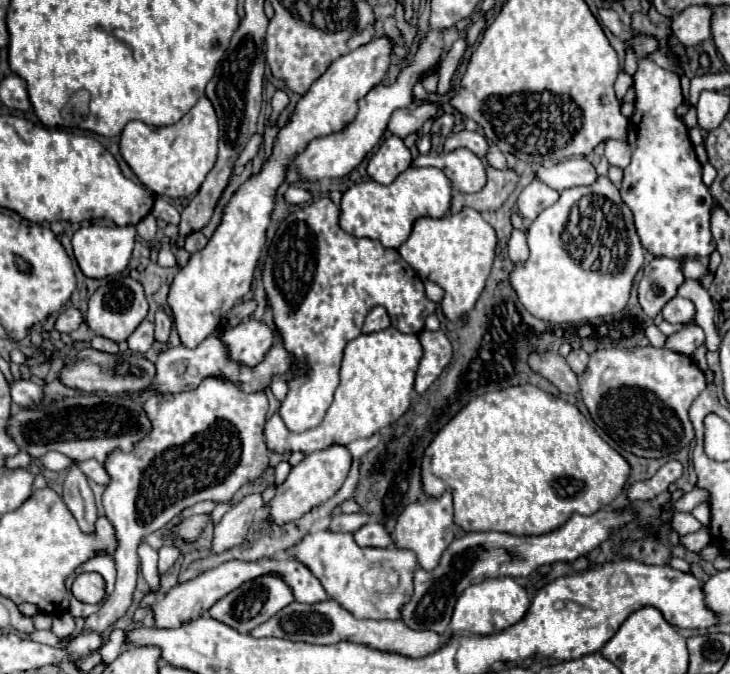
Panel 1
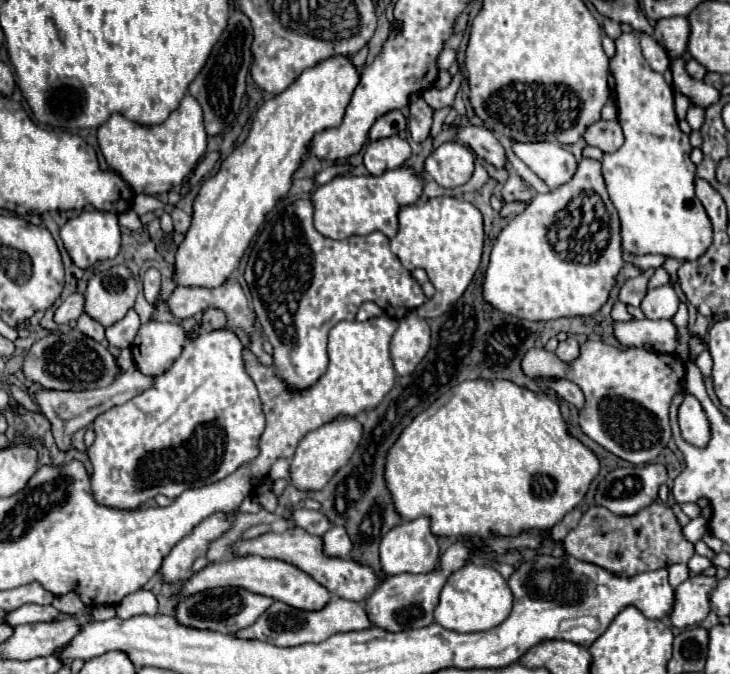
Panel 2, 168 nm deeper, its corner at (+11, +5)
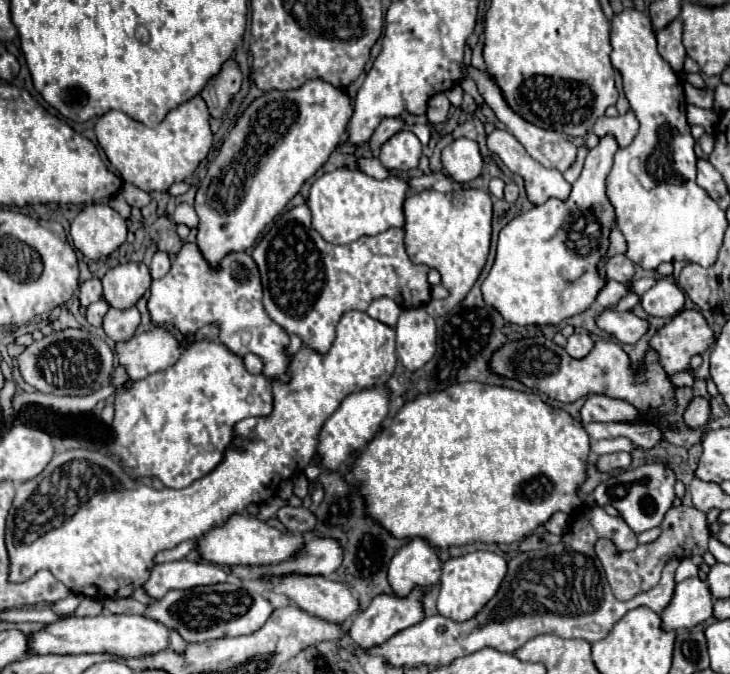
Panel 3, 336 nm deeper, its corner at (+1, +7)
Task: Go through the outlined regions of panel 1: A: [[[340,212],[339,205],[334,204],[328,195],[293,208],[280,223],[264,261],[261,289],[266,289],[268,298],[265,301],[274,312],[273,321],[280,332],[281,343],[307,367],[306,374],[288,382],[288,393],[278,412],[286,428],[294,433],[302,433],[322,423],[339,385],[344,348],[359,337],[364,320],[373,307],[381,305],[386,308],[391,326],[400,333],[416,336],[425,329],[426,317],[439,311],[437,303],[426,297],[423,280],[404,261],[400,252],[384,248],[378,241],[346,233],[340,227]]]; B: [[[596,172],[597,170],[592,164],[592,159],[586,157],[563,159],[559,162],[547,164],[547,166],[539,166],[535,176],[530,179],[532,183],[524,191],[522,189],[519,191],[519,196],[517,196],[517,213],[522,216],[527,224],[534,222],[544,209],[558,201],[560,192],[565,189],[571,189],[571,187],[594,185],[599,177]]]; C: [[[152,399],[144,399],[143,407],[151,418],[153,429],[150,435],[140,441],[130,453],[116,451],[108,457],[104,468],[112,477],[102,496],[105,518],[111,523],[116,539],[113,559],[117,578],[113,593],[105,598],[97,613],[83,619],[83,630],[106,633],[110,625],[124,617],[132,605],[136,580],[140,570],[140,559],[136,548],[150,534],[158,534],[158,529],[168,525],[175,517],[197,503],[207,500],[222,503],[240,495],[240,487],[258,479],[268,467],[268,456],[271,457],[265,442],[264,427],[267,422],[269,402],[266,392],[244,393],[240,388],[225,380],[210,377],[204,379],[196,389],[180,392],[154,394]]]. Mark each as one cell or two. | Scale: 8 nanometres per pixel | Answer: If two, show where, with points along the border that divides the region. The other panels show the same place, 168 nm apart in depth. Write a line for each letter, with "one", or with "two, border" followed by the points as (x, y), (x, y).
A: one
B: two, border (534, 177), (539, 178), (559, 192)
C: one

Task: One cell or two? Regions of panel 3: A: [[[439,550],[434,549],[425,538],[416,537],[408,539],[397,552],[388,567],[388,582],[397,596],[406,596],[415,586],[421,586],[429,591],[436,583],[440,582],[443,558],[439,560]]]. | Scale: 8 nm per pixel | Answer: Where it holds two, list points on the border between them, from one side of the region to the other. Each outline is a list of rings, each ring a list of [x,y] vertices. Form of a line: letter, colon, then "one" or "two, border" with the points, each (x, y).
A: one

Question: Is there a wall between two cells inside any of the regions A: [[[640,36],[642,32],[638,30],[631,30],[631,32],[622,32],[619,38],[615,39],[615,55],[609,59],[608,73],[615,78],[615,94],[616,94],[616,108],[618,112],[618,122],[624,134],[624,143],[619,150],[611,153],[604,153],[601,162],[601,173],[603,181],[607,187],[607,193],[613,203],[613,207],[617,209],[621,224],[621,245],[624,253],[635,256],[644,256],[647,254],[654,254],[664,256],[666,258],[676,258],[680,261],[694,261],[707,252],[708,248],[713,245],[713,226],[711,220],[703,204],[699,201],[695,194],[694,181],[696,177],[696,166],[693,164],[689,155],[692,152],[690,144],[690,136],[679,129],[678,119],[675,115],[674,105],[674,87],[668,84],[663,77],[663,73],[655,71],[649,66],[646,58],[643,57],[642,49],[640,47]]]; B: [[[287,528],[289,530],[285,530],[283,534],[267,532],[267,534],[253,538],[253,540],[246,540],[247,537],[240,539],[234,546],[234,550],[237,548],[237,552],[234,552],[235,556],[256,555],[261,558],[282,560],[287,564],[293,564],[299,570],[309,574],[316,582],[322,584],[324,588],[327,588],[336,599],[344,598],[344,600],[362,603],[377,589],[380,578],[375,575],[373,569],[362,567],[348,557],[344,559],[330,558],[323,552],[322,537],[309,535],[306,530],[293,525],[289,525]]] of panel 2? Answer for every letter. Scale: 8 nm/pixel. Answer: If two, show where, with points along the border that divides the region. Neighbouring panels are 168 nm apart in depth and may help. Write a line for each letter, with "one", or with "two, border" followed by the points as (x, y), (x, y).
A: one
B: one

